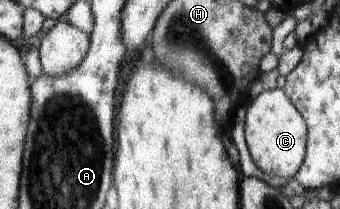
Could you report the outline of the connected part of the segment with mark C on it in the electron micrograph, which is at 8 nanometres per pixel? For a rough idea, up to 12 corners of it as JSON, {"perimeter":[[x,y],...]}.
{"perimeter":[[283,89],[247,101],[256,167],[294,178],[307,125]]}

